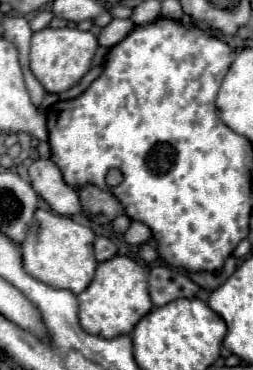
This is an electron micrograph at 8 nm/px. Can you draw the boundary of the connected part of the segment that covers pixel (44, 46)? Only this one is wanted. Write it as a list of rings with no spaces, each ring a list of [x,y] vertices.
[[[45,27],[33,33],[31,39],[31,55],[29,55],[31,71],[45,91],[59,95],[75,87],[85,77],[85,73],[91,69],[97,49],[99,49],[99,41],[89,31],[79,31],[75,27],[63,27],[63,29]]]

